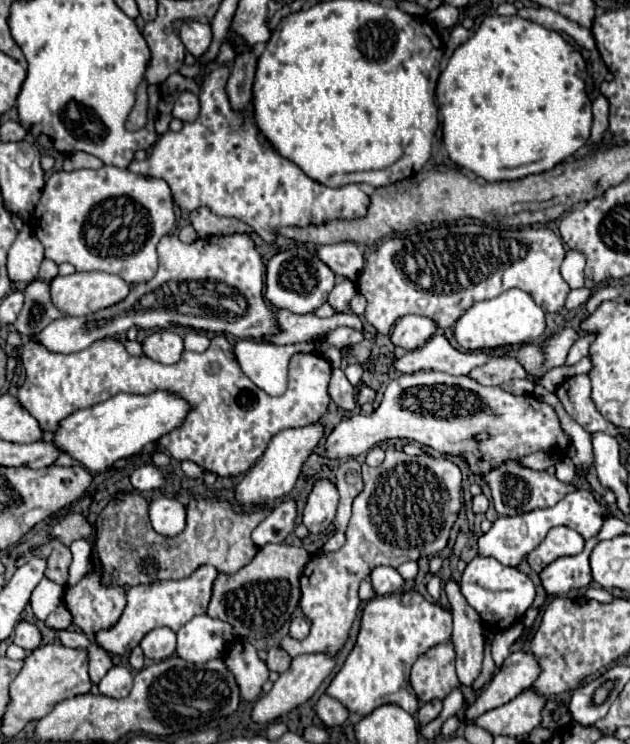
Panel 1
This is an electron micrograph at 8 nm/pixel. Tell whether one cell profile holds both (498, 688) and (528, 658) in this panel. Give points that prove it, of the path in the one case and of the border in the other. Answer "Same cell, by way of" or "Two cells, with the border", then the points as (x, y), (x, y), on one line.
Same cell, by way of (504, 674), (525, 663)

